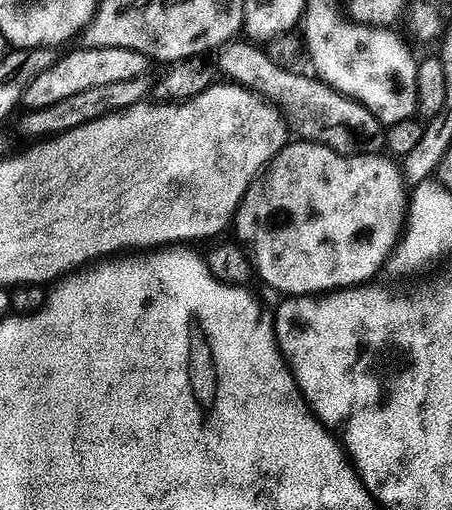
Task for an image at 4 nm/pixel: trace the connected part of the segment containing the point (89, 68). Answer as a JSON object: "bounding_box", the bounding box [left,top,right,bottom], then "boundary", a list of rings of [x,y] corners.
{"bounding_box":[21,47,149,111],"boundary":[[[109,47],[107,50],[77,48],[72,54],[65,55],[60,62],[41,69],[29,86],[23,89],[21,102],[24,107],[31,106],[32,111],[47,110],[50,106],[61,104],[61,100],[69,100],[69,96],[89,92],[89,88],[105,88],[105,84],[121,84],[121,80],[140,77],[147,65],[149,65],[148,57],[137,51],[122,50],[120,47]]]}

